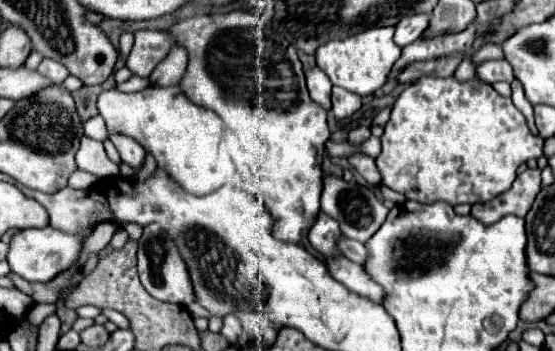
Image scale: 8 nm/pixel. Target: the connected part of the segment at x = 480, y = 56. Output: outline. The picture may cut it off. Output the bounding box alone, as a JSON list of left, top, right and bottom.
[473,45,503,65]

